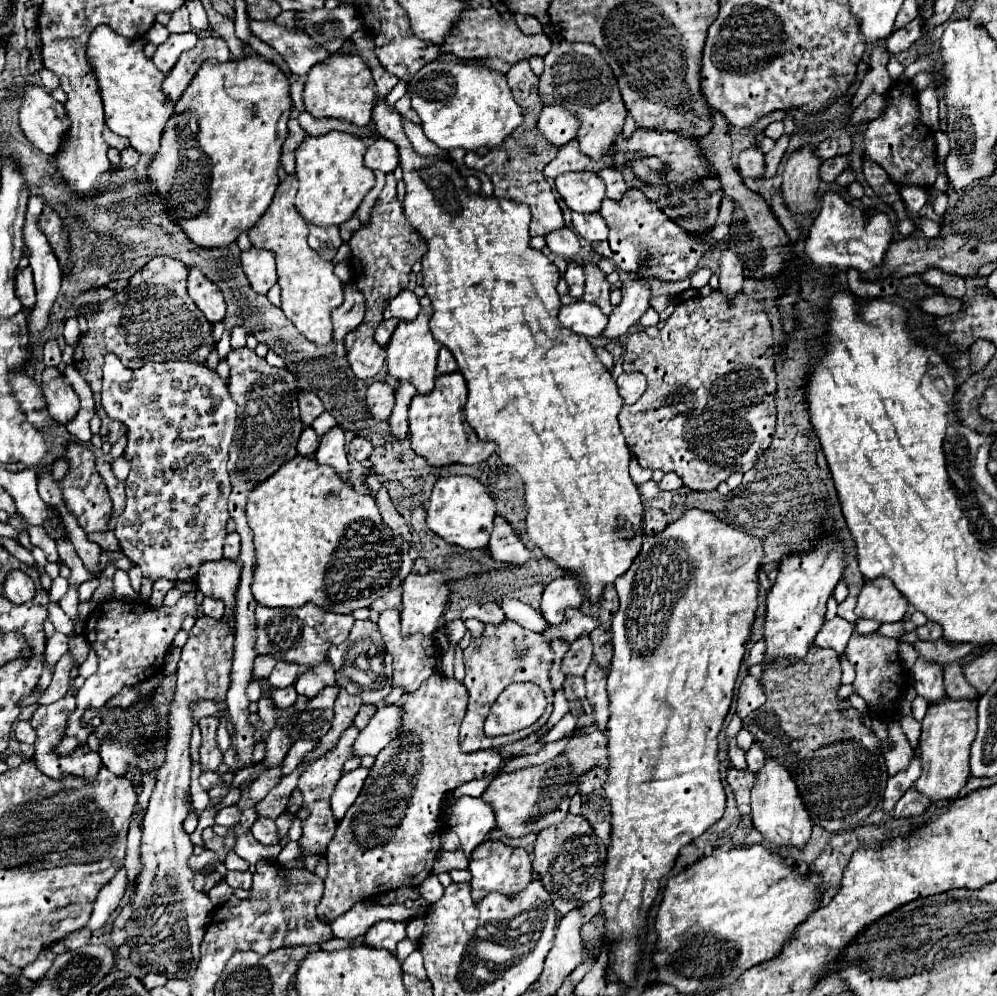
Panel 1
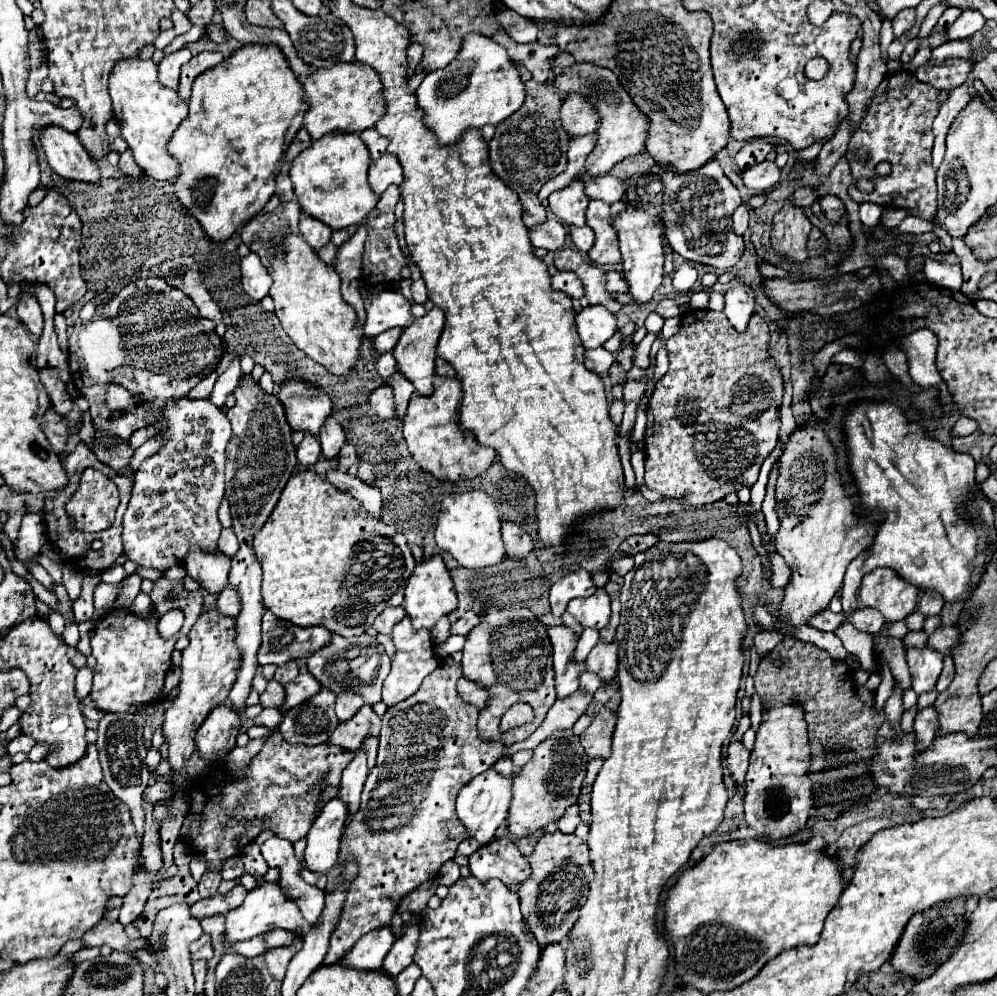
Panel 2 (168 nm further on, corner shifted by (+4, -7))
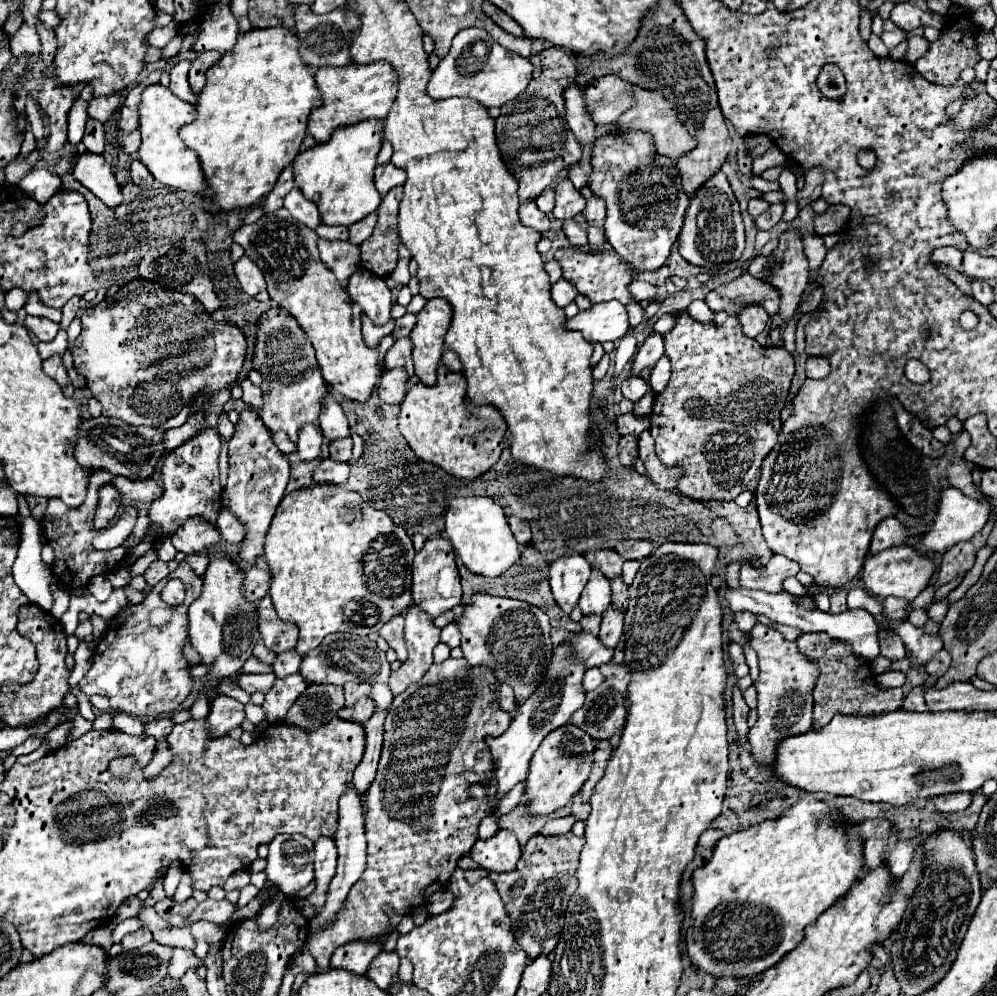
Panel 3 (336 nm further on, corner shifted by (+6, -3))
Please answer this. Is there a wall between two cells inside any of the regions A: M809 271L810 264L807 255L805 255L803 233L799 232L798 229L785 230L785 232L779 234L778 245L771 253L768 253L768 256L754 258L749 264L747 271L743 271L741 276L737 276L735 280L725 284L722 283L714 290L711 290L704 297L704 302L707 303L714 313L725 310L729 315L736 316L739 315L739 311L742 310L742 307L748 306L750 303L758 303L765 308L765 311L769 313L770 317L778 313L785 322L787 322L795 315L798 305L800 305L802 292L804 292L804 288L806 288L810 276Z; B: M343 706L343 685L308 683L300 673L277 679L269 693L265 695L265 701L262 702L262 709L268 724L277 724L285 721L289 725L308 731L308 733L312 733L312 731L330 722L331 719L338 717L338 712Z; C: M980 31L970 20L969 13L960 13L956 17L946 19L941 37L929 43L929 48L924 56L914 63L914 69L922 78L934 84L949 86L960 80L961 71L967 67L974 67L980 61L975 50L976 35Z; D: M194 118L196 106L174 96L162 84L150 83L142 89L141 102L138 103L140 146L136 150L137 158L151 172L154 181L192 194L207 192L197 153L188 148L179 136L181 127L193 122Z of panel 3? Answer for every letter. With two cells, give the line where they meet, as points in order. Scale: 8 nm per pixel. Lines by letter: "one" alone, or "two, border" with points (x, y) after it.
A: two, border (745, 271), (767, 281), (778, 292), (780, 298), (778, 312)
B: two, border (308, 683), (286, 712), (285, 720)
C: one
D: one

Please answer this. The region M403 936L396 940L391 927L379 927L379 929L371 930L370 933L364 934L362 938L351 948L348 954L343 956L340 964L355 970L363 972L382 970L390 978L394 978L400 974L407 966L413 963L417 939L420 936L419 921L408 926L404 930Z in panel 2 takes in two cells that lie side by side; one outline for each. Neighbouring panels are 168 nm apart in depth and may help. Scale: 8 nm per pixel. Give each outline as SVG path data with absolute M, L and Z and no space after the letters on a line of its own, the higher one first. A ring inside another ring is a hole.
M419 921L408 926L404 932L403 936L396 940L383 961L382 971L390 978L395 979L400 972L413 963L416 942L420 936Z
M379 927L364 934L343 956L340 964L363 972L382 970L384 958L390 953L396 937L391 927Z

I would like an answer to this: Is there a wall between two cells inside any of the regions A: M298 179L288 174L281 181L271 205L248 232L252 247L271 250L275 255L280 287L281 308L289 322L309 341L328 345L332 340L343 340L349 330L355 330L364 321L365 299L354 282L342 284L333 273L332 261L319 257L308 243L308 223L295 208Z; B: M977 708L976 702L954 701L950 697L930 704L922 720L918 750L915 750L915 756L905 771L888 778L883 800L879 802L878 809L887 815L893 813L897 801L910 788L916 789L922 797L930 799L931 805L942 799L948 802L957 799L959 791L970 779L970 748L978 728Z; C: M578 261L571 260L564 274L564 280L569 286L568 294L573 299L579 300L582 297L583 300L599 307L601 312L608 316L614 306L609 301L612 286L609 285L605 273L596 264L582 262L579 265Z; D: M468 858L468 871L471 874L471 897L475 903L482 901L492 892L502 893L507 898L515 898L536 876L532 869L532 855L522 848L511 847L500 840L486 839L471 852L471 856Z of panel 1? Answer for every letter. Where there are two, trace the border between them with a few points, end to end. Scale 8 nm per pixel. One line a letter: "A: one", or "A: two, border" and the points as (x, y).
A: two, border (344, 285), (343, 300), (329, 315), (332, 339)
B: two, border (918, 749), (919, 775), (912, 783), (912, 787)
C: two, border (585, 263), (583, 266), (585, 279), (582, 296)
D: one

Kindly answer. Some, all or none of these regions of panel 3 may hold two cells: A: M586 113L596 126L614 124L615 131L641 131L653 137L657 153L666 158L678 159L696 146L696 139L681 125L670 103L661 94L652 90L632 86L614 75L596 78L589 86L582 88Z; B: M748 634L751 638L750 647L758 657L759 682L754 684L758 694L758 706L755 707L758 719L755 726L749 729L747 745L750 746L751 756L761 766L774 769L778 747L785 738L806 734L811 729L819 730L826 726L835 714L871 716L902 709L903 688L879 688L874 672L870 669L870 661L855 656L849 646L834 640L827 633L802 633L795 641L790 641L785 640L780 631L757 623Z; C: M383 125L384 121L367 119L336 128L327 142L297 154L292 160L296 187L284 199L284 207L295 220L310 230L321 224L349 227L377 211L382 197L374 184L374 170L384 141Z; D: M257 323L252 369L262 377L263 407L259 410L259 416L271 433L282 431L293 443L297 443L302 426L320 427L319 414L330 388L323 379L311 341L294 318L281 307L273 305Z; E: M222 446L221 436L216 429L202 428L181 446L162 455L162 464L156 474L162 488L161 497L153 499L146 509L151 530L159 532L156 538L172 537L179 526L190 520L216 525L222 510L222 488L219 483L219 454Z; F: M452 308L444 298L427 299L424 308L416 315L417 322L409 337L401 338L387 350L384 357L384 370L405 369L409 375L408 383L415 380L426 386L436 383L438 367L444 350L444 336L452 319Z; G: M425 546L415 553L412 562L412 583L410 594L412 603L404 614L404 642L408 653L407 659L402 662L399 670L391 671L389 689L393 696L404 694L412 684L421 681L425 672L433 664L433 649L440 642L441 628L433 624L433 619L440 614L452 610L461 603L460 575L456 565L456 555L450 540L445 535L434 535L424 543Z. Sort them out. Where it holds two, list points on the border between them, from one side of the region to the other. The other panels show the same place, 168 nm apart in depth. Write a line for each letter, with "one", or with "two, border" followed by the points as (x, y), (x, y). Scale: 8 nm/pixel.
A: two, border (633, 86), (631, 88), (630, 106), (614, 123)
B: two, border (795, 641), (799, 651), (817, 666), (819, 673), (811, 695), (812, 728)
C: two, border (296, 186), (304, 197), (316, 205), (322, 223)
D: one
E: one
F: two, border (409, 337), (411, 343), (410, 357), (415, 379)
G: two, border (412, 603), (422, 612), (432, 619)

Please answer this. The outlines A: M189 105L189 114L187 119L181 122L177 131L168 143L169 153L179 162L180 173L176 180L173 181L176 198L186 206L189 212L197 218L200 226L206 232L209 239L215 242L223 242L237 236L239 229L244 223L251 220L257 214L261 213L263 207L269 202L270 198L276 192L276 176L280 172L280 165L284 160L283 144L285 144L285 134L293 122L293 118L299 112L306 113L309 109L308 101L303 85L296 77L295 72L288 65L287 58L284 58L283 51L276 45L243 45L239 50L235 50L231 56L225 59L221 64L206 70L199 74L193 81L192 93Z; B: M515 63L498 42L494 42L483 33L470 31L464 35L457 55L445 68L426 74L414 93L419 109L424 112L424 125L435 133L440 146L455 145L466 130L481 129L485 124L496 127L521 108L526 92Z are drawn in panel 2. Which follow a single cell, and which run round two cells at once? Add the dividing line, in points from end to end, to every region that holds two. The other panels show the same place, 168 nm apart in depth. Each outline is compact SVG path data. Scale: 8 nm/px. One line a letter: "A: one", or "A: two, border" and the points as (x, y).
A: one
B: one

